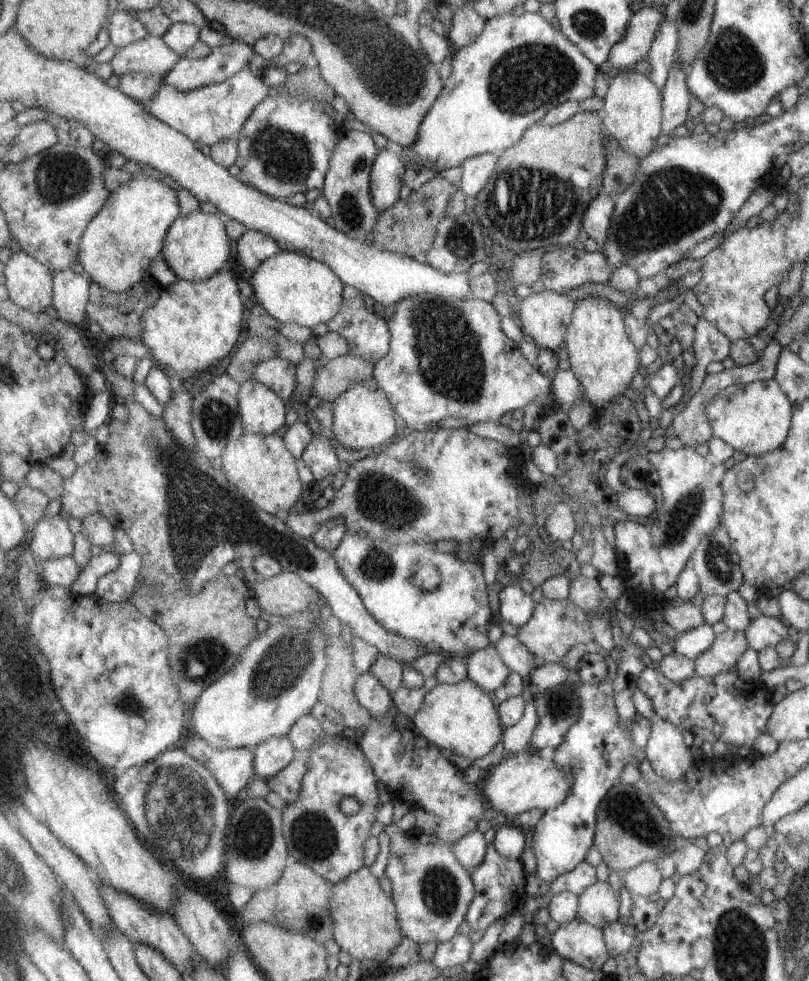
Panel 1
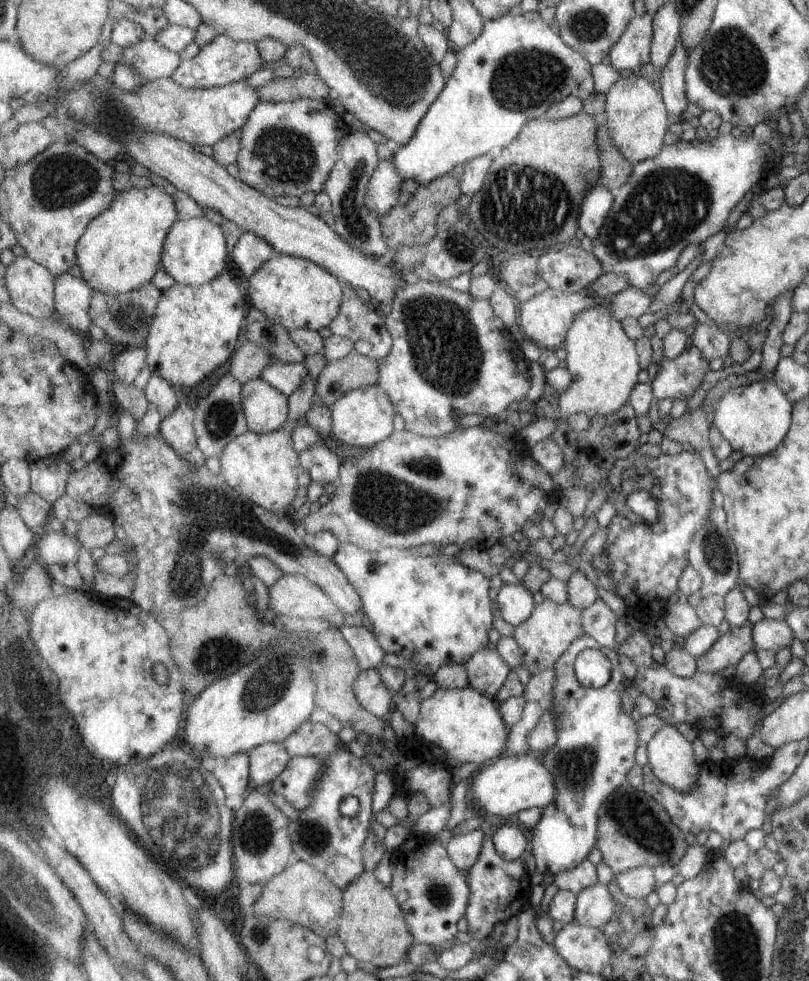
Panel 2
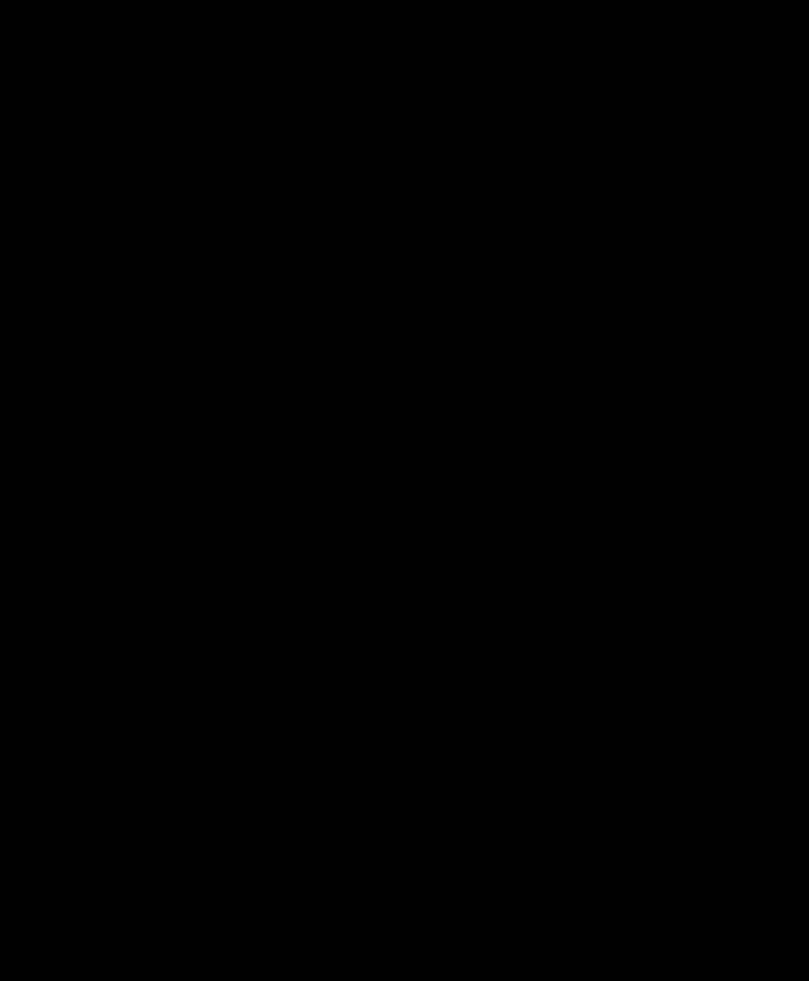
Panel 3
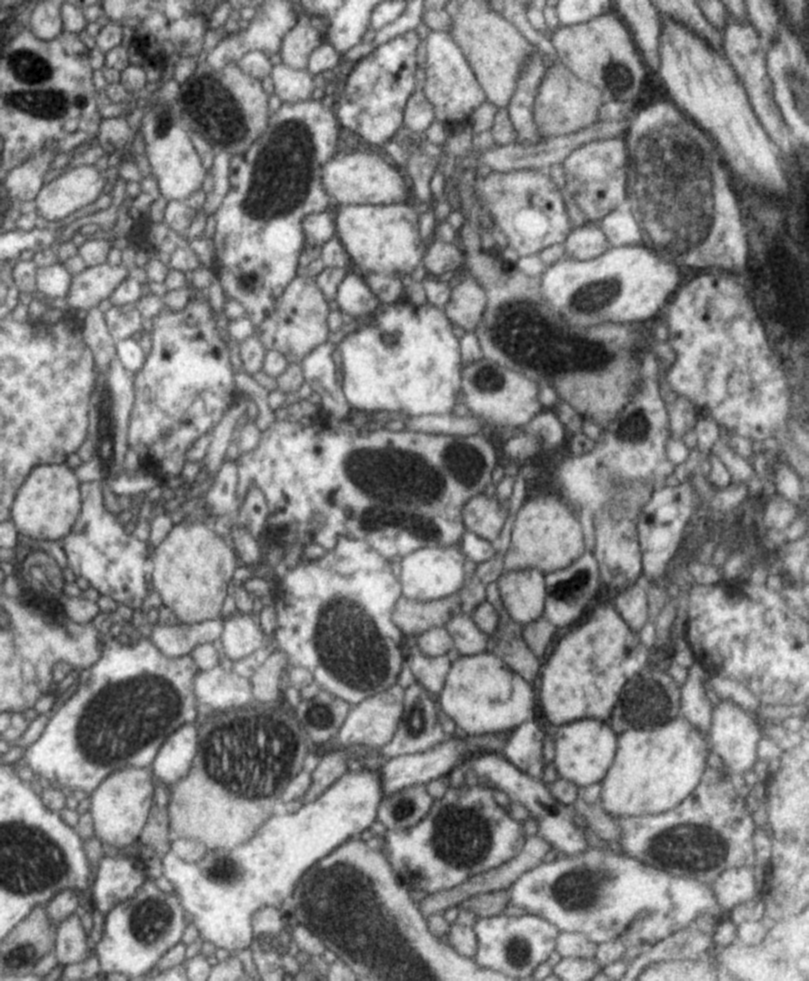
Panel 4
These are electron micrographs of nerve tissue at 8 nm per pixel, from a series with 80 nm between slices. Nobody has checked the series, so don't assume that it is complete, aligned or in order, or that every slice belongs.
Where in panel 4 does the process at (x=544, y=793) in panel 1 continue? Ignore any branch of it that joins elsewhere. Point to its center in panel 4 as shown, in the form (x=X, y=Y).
(x=361, y=177)

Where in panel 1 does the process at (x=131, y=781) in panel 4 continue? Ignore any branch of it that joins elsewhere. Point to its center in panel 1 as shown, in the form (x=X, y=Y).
(x=634, y=106)

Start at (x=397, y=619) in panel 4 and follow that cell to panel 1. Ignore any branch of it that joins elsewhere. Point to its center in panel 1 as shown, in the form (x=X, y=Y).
(x=334, y=379)

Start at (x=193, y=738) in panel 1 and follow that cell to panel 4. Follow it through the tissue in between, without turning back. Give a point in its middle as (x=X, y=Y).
(x=619, y=228)

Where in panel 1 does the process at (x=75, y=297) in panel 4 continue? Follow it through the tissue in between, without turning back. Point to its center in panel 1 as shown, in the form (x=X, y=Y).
(x=728, y=650)

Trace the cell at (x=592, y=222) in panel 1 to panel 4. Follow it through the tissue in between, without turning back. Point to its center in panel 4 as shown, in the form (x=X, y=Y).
(x=171, y=762)

